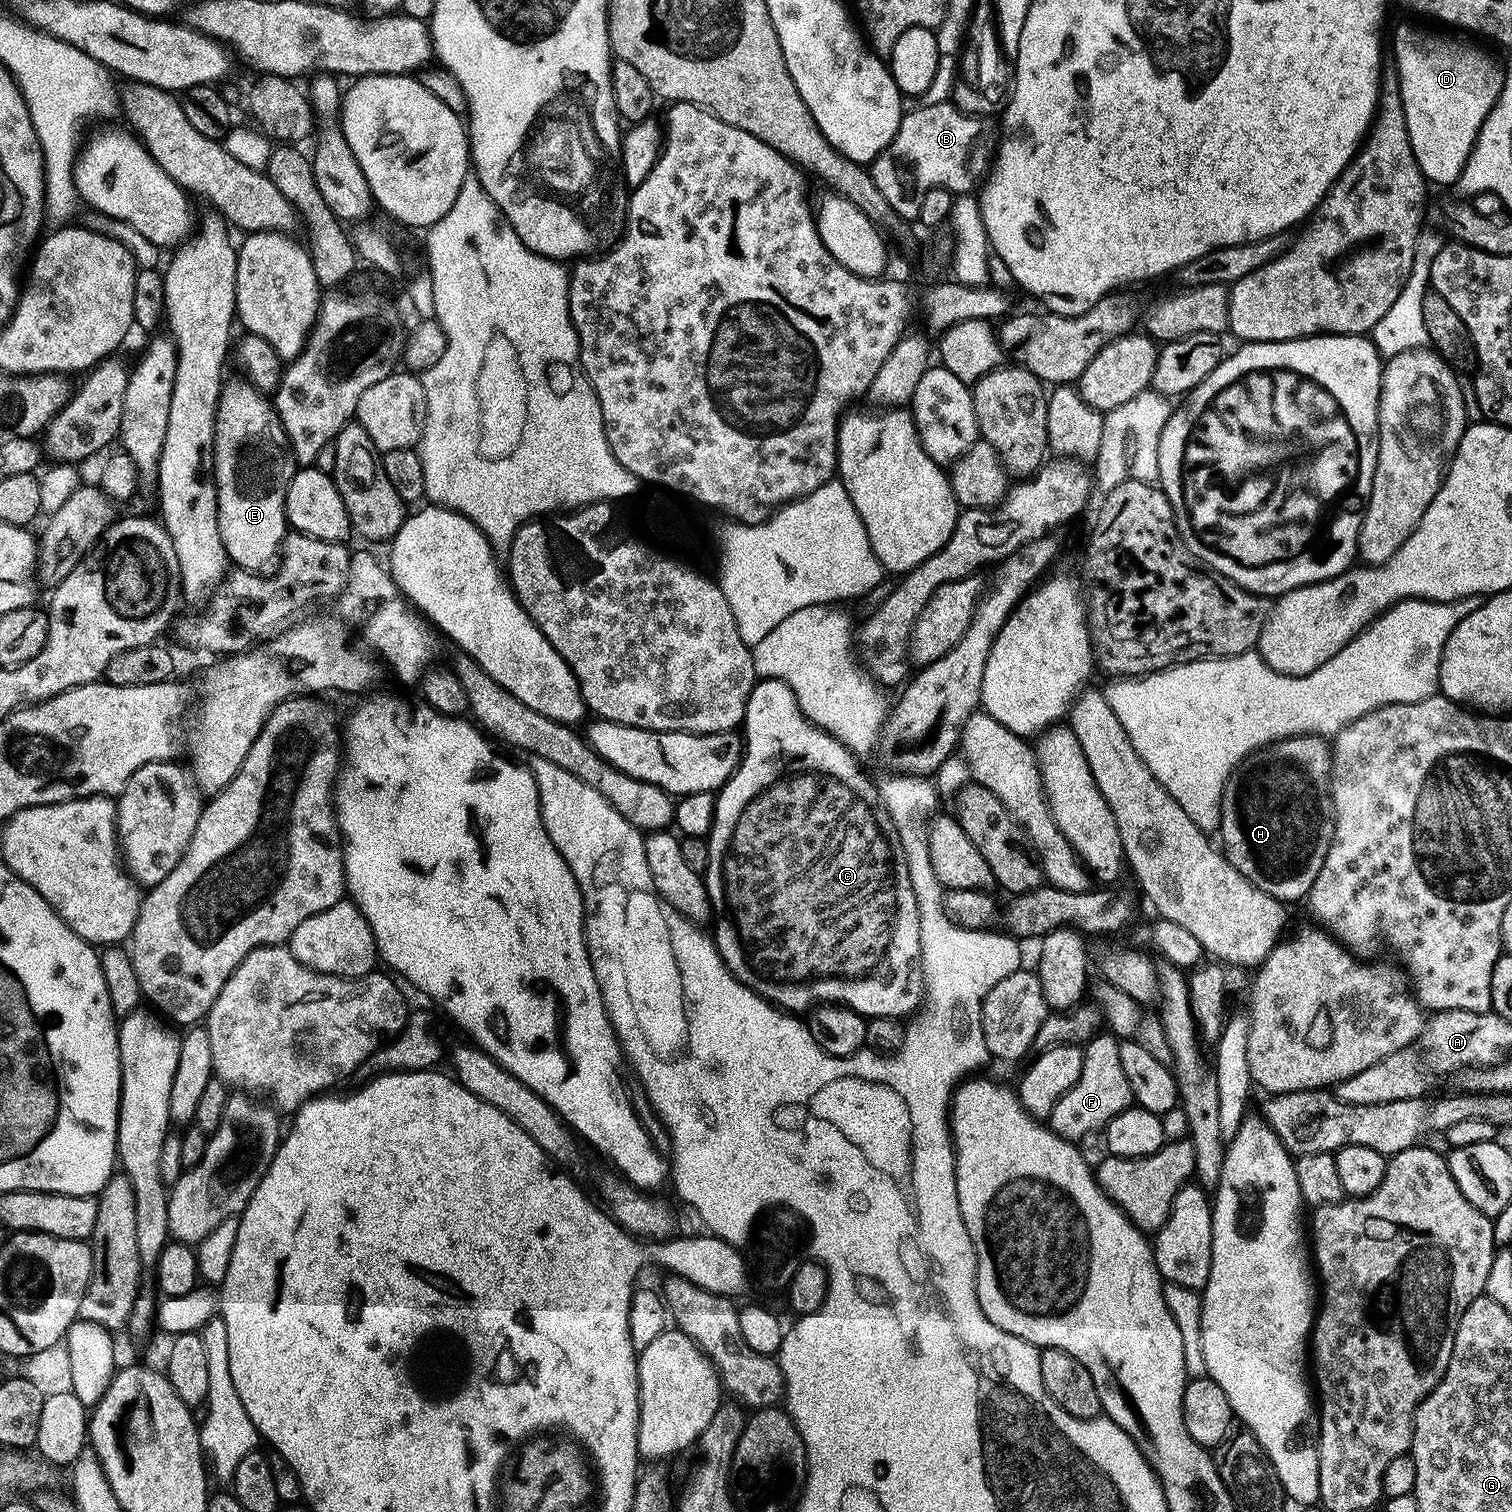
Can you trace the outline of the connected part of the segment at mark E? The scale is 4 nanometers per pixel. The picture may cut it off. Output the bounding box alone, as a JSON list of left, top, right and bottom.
[212,379,298,574]

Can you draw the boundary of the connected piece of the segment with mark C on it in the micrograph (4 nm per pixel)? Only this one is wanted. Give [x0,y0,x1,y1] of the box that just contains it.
[703,680,926,1018]

